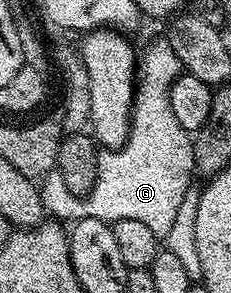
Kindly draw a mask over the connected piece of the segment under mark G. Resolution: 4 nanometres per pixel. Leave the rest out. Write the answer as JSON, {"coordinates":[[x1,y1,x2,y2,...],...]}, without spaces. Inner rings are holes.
{"coordinates":[[160,36,154,39,145,50,139,51,136,98,132,101,132,127,128,133,128,139,111,152,101,153,94,188,83,197,70,192,70,188,66,188,66,180,62,180,59,172,52,172,43,179,44,209,53,219,97,218,109,224,118,220,139,220,157,236,170,232,174,224,174,216,178,212,178,207,182,205,182,196,186,196,186,188,193,185,196,169,192,147,193,135,181,131,178,120,174,120,174,112,170,109,170,88,181,73,182,67,178,52,174,52,167,37]]}

